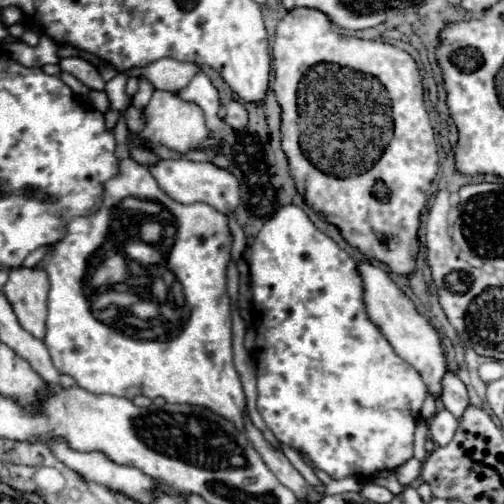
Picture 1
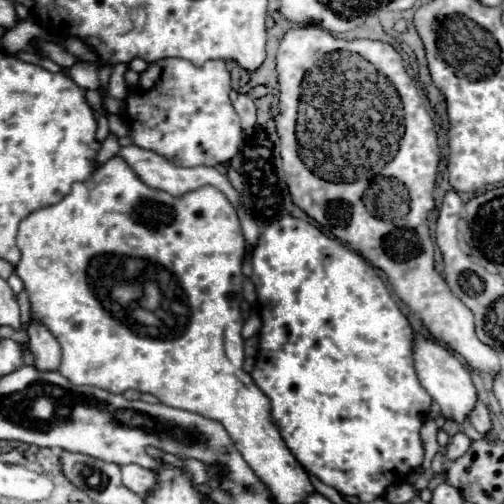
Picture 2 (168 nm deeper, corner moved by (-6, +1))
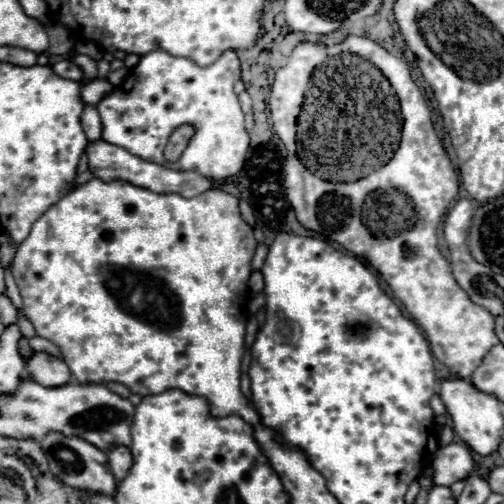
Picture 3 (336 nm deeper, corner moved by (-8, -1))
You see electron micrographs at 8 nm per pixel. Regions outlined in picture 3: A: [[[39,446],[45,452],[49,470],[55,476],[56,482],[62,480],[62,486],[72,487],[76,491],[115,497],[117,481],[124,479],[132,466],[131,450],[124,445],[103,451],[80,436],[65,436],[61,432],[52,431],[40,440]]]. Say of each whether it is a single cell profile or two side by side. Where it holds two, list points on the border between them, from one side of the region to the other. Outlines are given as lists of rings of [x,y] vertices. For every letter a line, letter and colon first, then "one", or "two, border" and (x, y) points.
A: two, border (105, 451), (107, 464), (116, 481)

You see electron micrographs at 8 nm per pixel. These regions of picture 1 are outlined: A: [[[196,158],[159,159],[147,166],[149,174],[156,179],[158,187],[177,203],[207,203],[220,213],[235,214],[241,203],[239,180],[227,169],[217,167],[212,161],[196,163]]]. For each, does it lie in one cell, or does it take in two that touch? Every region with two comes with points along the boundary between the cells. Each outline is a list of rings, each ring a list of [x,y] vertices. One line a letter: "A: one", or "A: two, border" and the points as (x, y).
A: one

